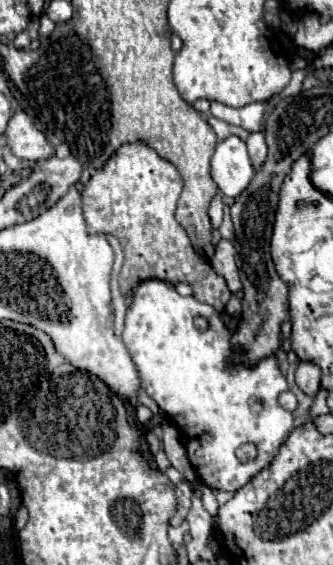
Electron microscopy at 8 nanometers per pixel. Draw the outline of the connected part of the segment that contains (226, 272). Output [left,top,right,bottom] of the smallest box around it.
[210,240,242,294]

